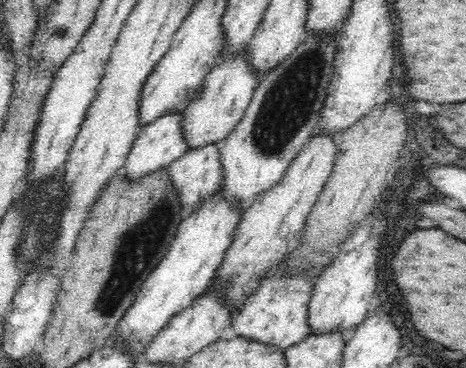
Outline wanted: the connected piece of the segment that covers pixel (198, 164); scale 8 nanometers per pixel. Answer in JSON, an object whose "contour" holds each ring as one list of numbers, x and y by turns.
{"contour":[[206,142,188,148,178,159,169,163,172,180,182,196,185,214,222,186,224,164,220,146,220,142]]}

